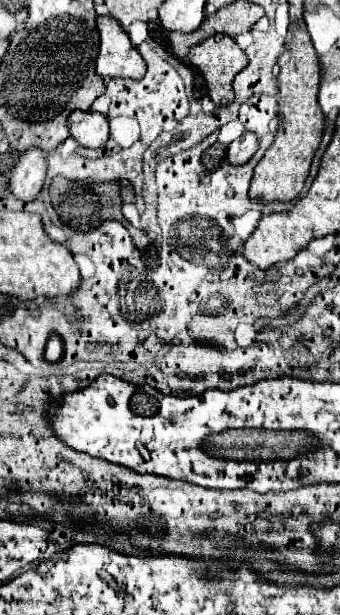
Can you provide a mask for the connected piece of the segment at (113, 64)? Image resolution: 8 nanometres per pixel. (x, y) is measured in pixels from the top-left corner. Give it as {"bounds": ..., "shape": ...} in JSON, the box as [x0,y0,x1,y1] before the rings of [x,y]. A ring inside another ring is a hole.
{"bounds":[97,16,145,80],"shape":[[[111,16],[97,18],[97,30],[101,34],[101,46],[97,56],[97,74],[109,78],[141,80],[145,74],[145,60],[133,48],[127,32]]]}

